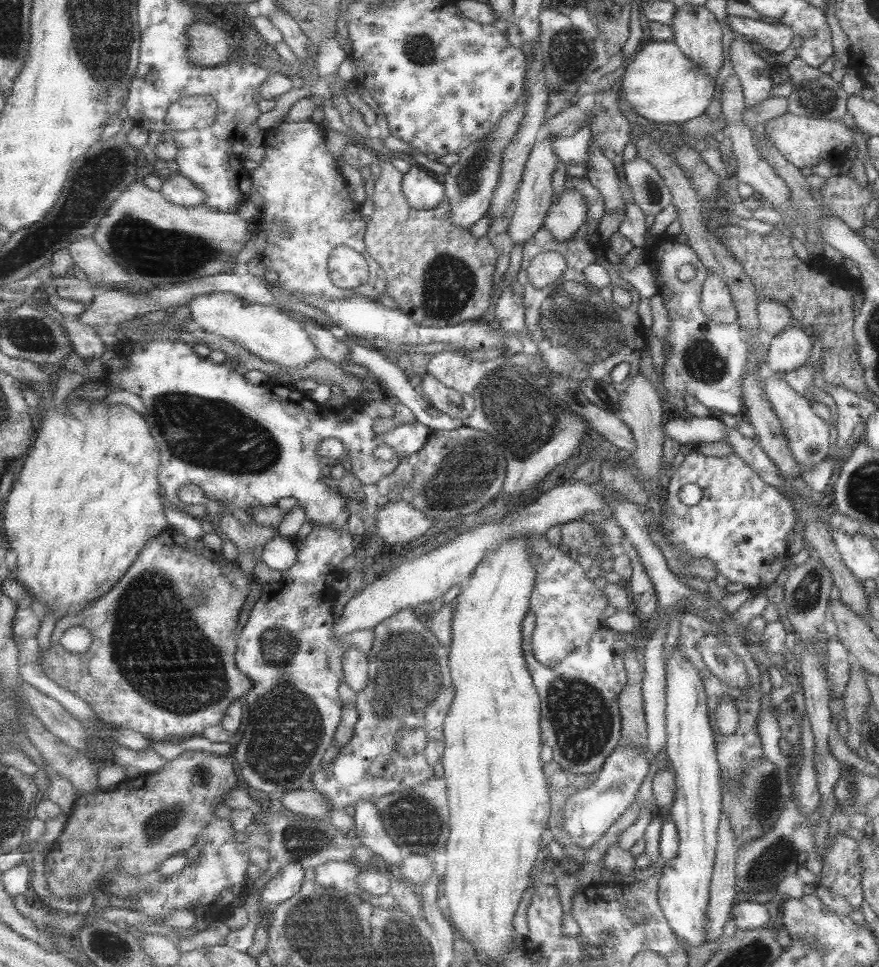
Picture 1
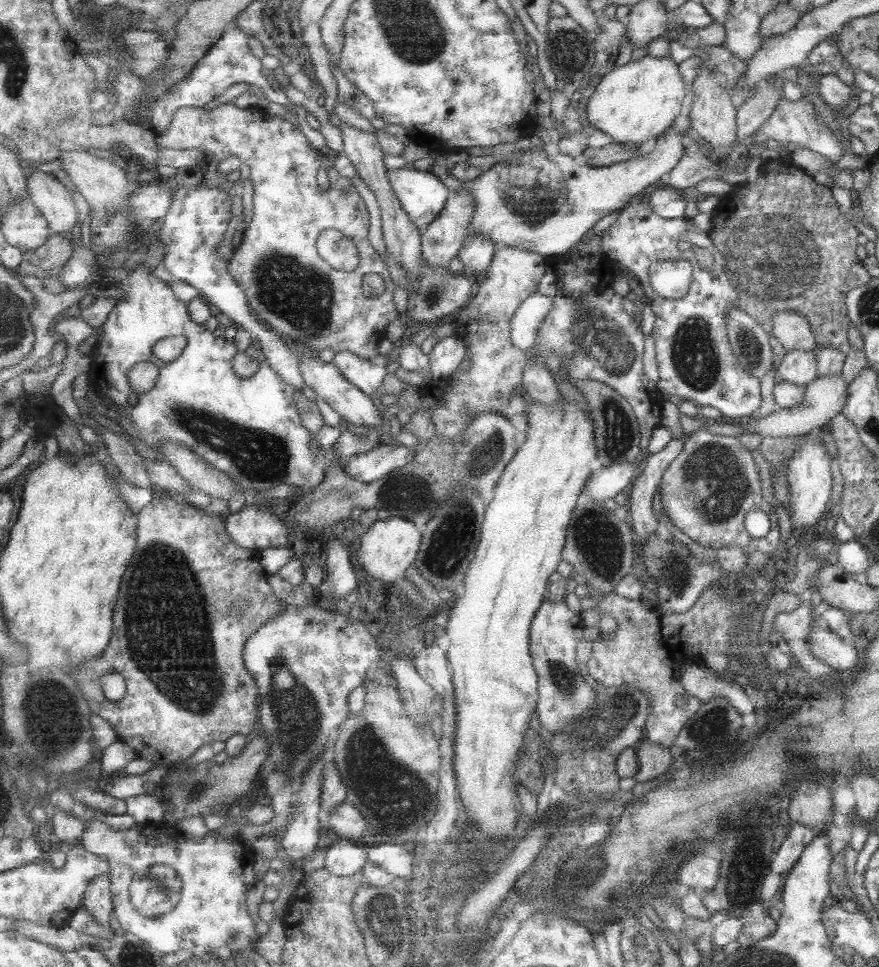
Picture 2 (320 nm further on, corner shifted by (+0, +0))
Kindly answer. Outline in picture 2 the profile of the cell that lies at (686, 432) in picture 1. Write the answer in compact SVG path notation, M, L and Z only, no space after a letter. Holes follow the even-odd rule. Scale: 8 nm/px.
M823 376L823 378L815 378L805 386L803 398L801 398L801 402L797 406L786 409L776 408L761 419L750 421L750 419L746 418L739 420L739 423L743 425L742 433L751 431L760 434L762 438L801 436L826 426L831 418L839 413L843 405L845 405L845 399L847 399L847 384L841 380L841 376L827 376L827 378Z

